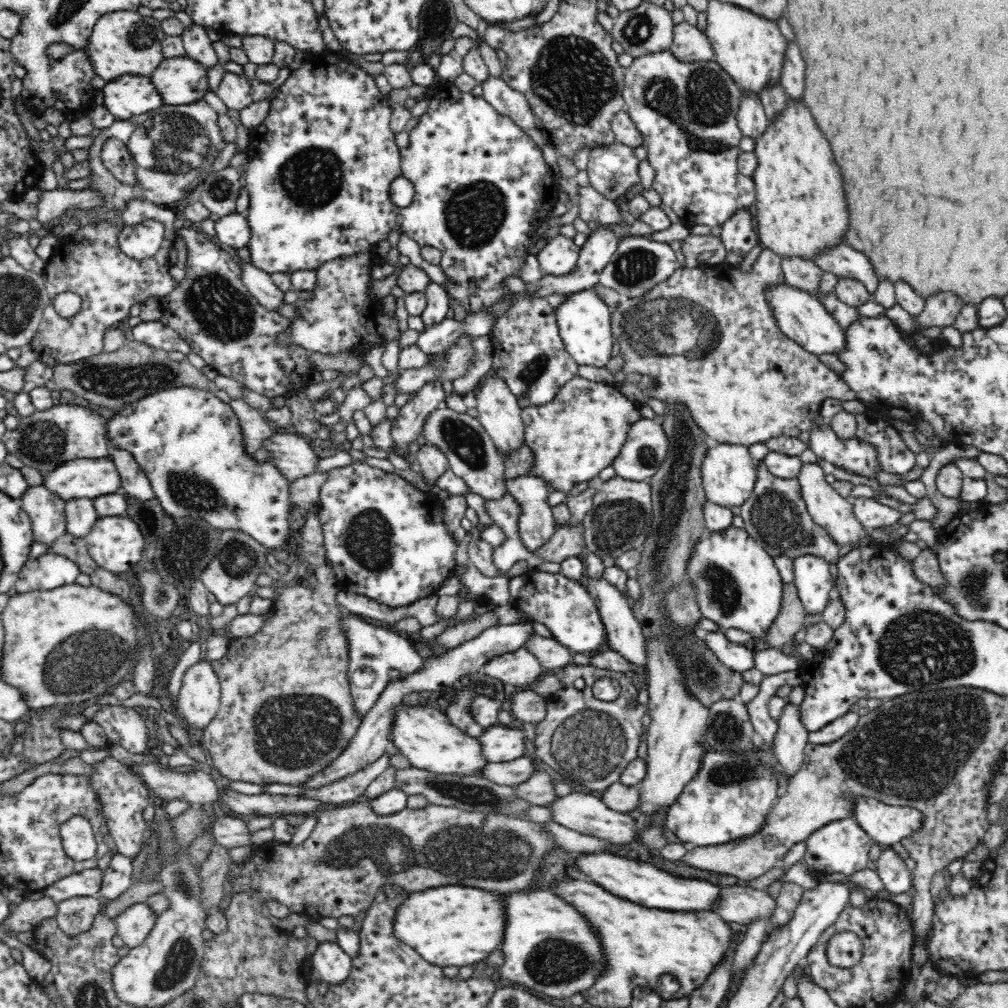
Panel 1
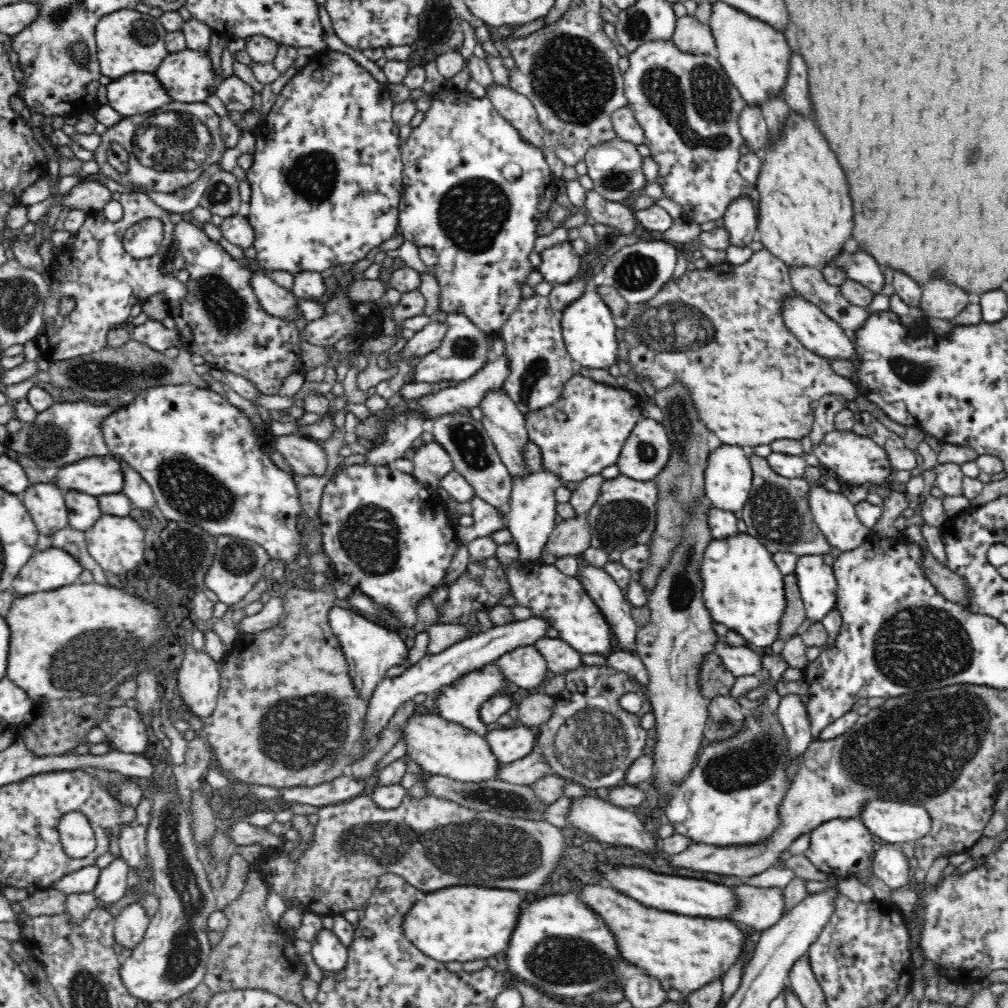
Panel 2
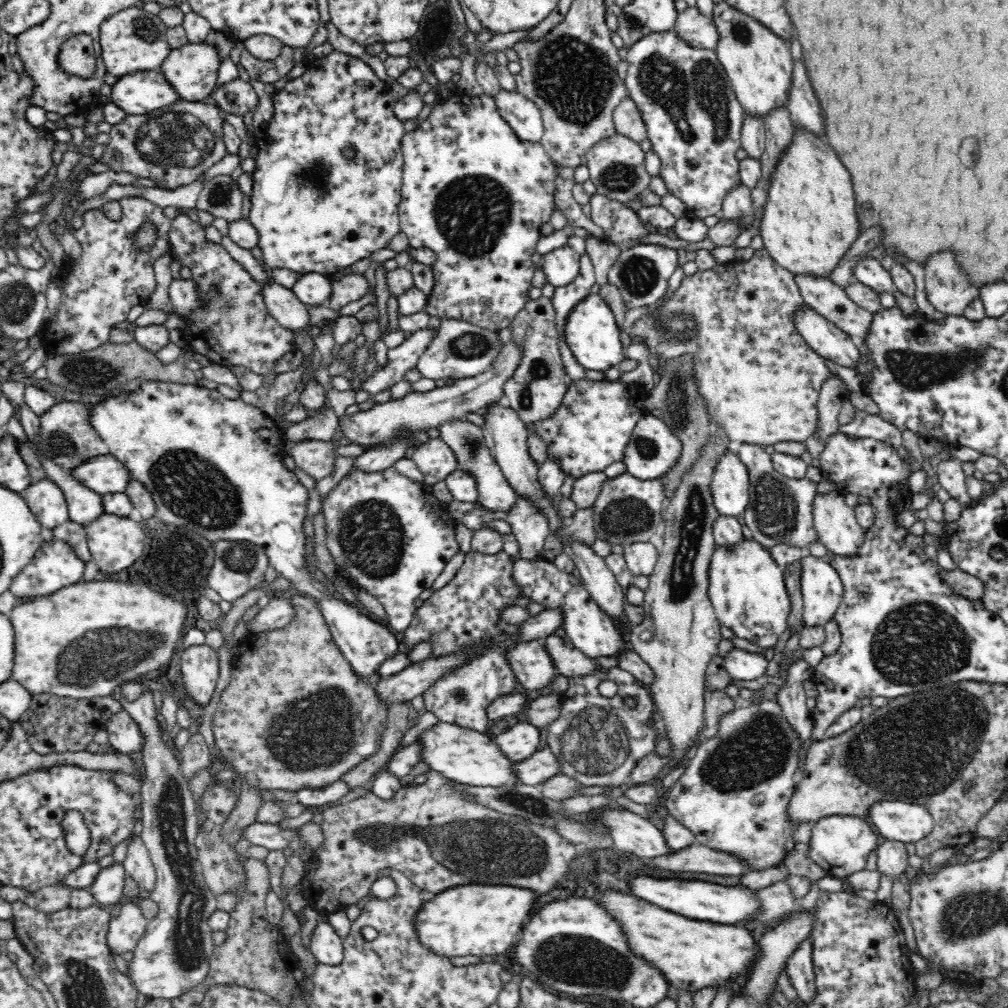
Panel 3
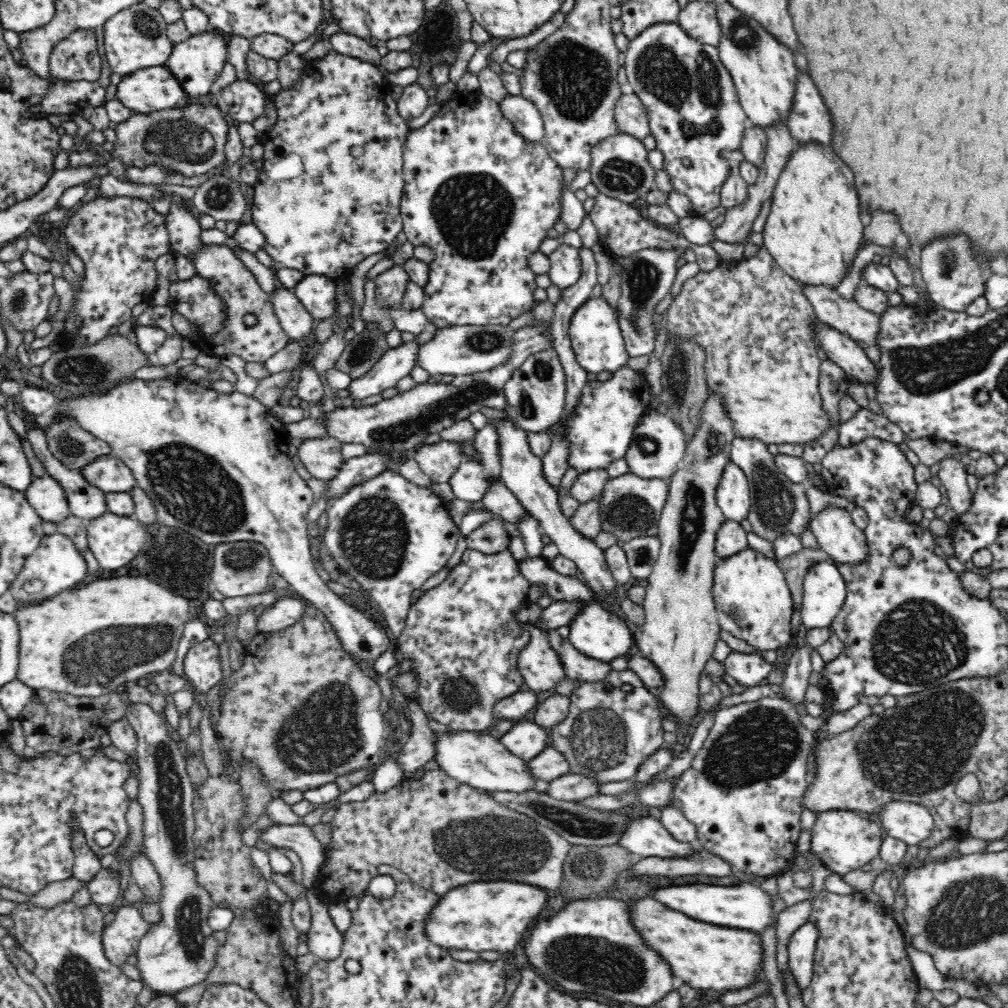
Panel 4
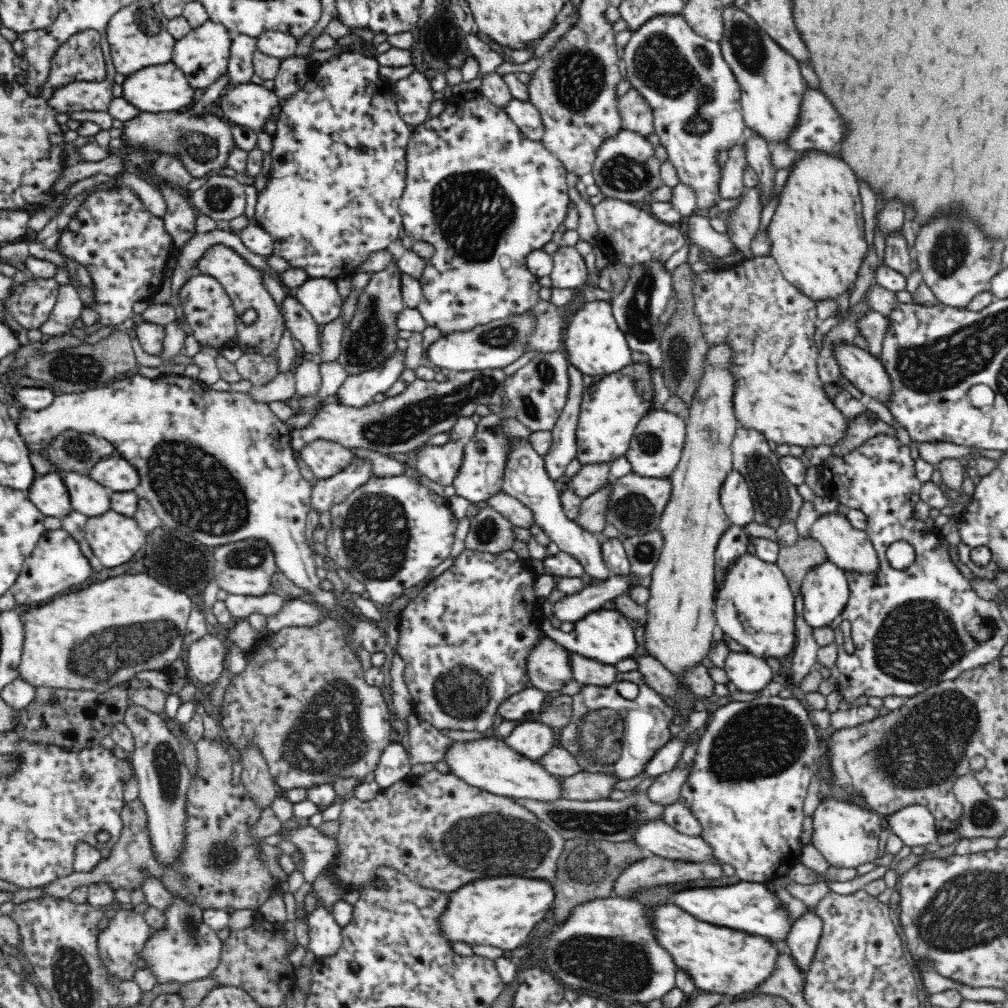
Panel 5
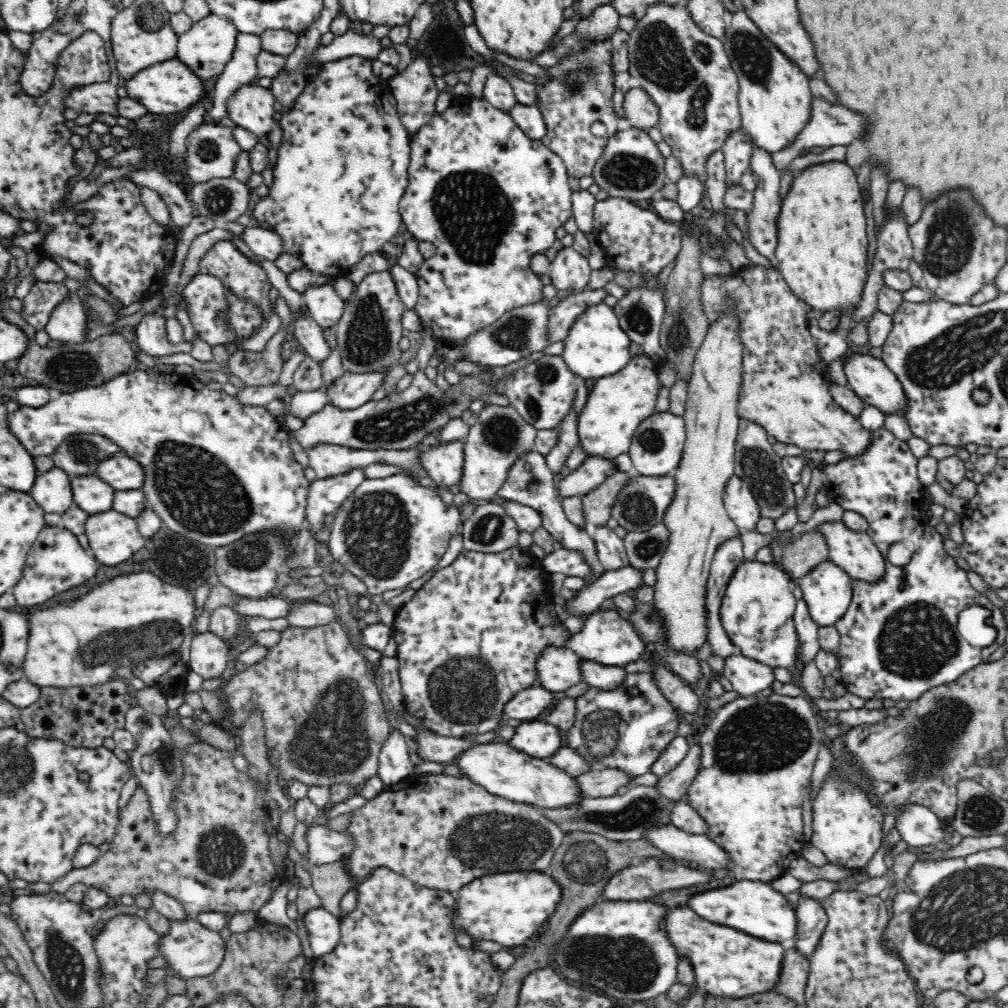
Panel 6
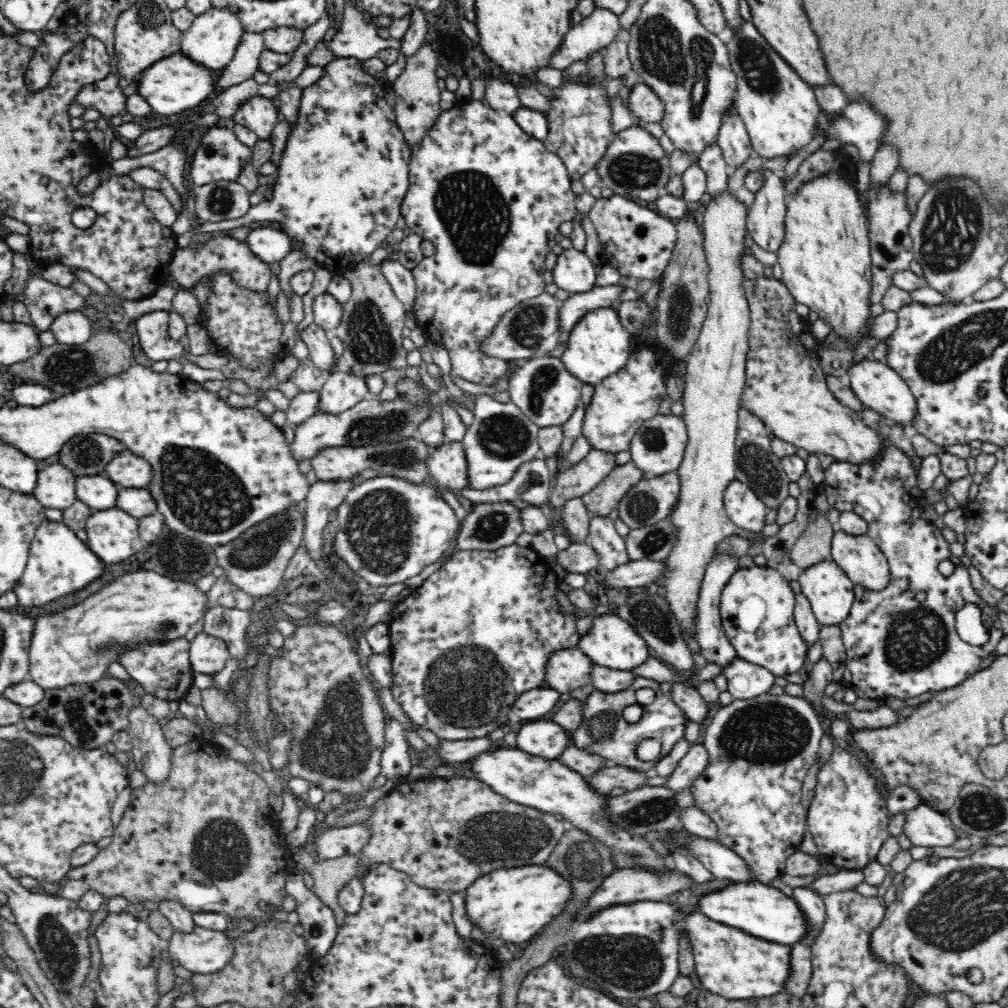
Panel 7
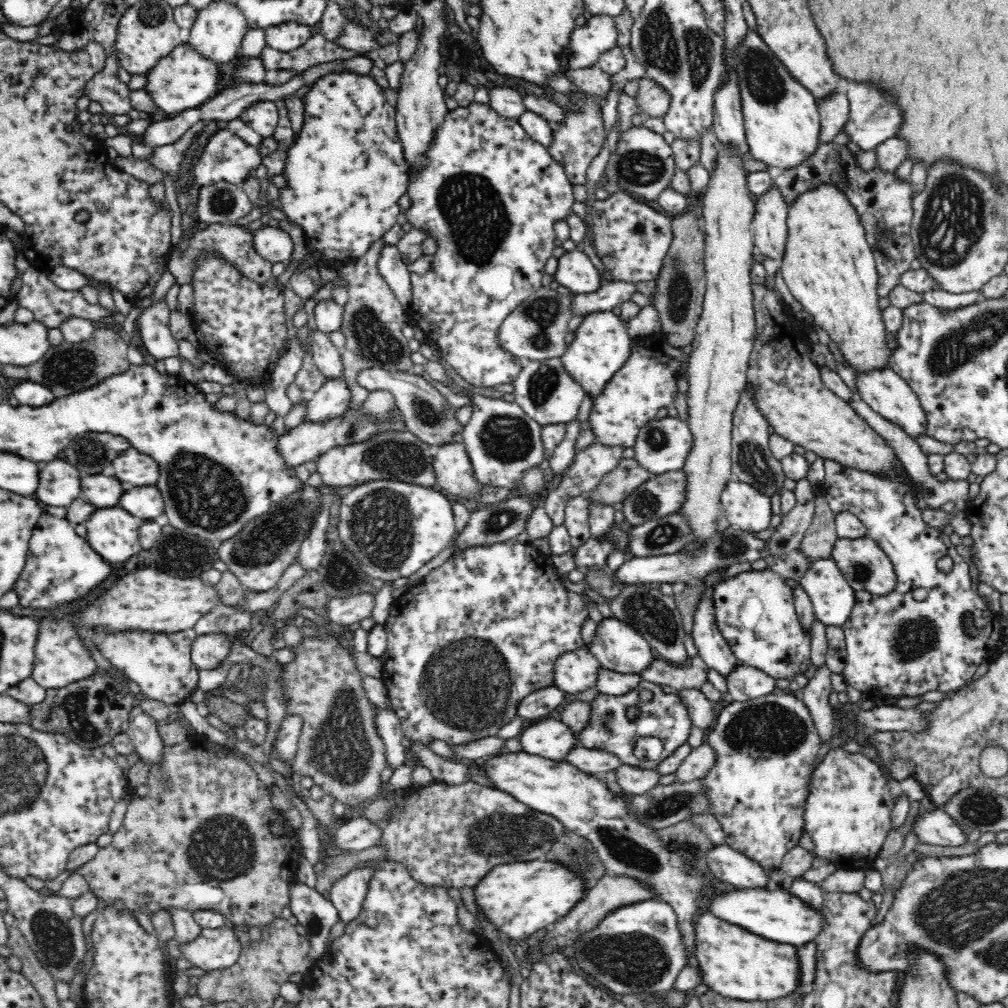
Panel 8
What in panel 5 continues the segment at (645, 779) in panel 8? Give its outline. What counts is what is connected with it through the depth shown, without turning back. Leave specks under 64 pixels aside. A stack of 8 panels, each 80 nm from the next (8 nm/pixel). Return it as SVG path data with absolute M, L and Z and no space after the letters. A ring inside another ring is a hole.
M584 770L563 780L564 798L579 801L608 798L620 784L618 775Z

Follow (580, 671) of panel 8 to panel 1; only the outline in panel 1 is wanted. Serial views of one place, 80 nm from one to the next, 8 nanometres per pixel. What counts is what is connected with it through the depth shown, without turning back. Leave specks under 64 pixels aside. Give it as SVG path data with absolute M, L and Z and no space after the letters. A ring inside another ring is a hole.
M522 647L518 651L492 658L478 677L498 679L504 683L522 687L540 681L543 665L532 649Z

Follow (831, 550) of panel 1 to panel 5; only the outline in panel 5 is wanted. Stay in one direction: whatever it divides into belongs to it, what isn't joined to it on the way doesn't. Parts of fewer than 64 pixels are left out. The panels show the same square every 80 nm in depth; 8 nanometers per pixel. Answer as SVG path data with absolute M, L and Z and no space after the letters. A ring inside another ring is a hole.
M739 425L732 442L733 467L744 477L755 504L754 521L770 526L775 531L786 521L796 522L804 500L799 497L797 485L792 484L779 465L780 456L772 452L762 432Z

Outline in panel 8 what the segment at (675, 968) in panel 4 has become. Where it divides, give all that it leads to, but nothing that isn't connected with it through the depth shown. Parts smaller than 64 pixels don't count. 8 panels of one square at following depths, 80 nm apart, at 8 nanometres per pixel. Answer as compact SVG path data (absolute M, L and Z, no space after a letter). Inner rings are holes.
M704 914L696 924L695 957L700 962L704 984L709 989L742 1001L770 1001L797 992L802 978L798 947L766 940L728 920Z

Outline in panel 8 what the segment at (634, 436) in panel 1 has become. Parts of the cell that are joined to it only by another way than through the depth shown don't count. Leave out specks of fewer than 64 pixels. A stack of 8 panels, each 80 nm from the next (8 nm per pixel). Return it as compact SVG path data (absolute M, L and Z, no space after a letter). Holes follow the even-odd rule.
M668 415L660 420L652 419L642 426L633 448L635 452L634 458L642 468L650 471L654 476L662 475L684 468L684 464L688 460L688 454L694 448L694 435L692 435L687 421Z

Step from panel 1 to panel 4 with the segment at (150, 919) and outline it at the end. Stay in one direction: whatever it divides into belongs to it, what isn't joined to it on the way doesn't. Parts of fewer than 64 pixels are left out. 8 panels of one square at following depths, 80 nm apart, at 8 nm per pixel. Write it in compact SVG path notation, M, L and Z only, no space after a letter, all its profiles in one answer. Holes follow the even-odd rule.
M121 902L116 907L116 917L105 925L101 934L101 947L104 956L122 970L128 966L128 958L136 956L140 940L146 936L149 924L141 912L127 903Z

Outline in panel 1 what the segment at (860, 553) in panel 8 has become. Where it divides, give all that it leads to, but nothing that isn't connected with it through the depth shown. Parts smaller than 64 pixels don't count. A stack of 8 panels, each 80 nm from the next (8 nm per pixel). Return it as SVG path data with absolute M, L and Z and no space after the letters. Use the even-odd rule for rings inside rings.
M817 463L803 464L802 470L798 474L798 481L802 485L802 497L806 503L806 508L814 522L824 529L830 536L833 543L838 547L856 546L860 544L860 540L868 537L867 530L864 530L864 525L856 518L853 511L852 501L849 498L844 498L833 486L826 481L826 474L823 468Z

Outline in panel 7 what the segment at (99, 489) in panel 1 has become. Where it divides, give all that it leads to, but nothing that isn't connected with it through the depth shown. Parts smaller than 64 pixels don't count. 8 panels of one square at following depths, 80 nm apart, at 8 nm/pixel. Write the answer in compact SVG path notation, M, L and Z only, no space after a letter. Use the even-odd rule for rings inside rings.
M126 448L122 450L122 452L118 452L117 455L108 462L104 475L115 481L120 489L147 488L152 482L152 478L154 478L154 469L150 461Z

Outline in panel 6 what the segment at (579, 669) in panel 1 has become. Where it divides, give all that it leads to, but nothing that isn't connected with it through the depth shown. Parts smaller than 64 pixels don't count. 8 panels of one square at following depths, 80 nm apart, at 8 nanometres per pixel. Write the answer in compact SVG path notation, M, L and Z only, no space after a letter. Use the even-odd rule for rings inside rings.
M629 674L626 681L616 690L602 690L590 687L586 694L576 698L576 722L566 732L566 744L568 747L578 751L582 757L588 759L589 766L593 769L599 768L620 768L633 777L646 774L652 768L652 764L660 758L660 754L670 746L672 740L678 736L680 718L677 708L667 699L667 696L660 691L658 683L648 674ZM630 688L640 690L640 694L630 694Z

